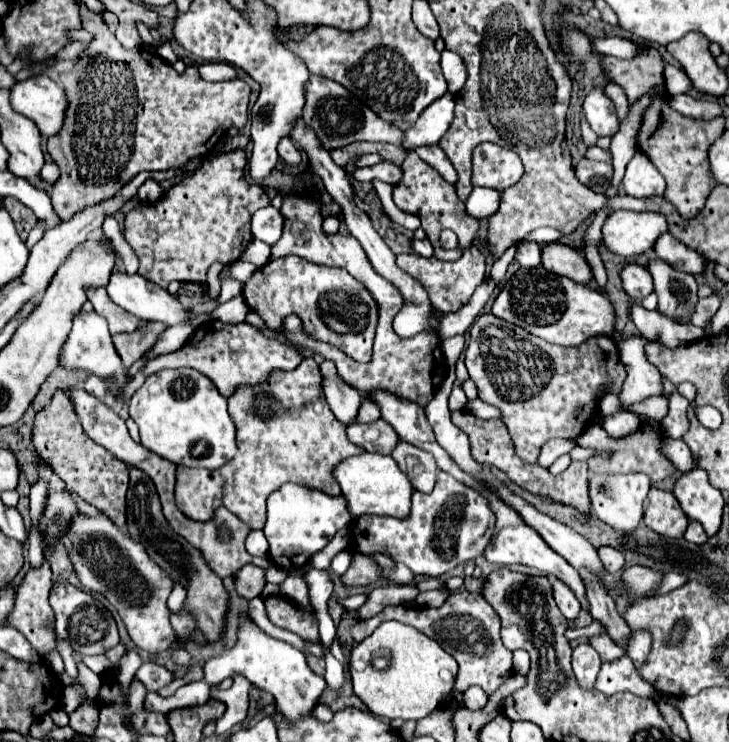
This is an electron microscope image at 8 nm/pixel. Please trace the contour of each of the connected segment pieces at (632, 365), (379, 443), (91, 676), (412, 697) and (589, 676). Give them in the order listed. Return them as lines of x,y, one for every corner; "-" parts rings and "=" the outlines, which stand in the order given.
629,336
621,338
617,346
621,362
627,370
627,378
623,382
619,400
623,404
635,404
653,394
661,394
661,374
645,356
647,340
643,336
=
375,420
371,424
353,422
347,426
347,438
355,446
361,446
363,450
377,454
391,454
393,446
397,444
395,430
383,420
=
75,658
75,664
77,664
77,670
81,672
81,684
87,688
87,696
89,696
89,700
95,702
95,698
97,698
97,690
99,690
99,682
101,682
99,674
95,674
93,670
89,670
89,668
81,662
81,658
=
383,622
369,638
353,646
351,658
351,676
353,690
365,702
365,706
381,718
401,718
401,720
421,720
431,714
437,706
441,706
451,694
457,678
457,662
451,654
447,654
433,638
425,636
417,628
411,628
403,622
=
583,642
573,650
573,672
583,690
595,688
599,668
601,668
601,658
589,642

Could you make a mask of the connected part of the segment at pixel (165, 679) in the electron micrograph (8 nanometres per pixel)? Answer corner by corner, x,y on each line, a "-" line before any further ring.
145,662
145,664
137,670
135,678
139,678
139,680
147,686
147,690
151,690
151,692
159,692
161,688
165,688
167,684
173,682
175,672
169,672
169,670
167,670
165,666
161,666
161,664

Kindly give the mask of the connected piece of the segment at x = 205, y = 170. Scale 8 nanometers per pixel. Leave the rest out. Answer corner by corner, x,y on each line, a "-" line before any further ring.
237,148
227,154
219,154
203,160
203,166
199,172
193,172
191,176
183,178
183,184
175,184
163,200
159,200
155,206
143,206
143,208
133,208
125,216
125,240
127,244
135,250
139,258
139,274
163,288
169,286
169,282
179,280
179,282
199,282
205,284
205,274
207,268
213,262
223,262
231,264
239,258
243,248
251,242
251,216
255,210
269,206
269,196
259,184
253,184
245,180
243,166
247,164
245,150

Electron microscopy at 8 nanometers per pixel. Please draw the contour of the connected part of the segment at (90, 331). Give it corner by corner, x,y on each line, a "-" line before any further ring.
81,312
75,318
73,330
71,330
71,334
69,334
69,338
67,338
65,346
63,346
63,358
65,358
65,366
71,368
71,370
85,370
85,372
95,374
95,376
101,376
101,378
115,376
115,382
109,386
109,392
111,394
117,394
119,388
127,382
127,374
123,370
123,364
121,364
119,354
113,348
107,322
99,314
95,314
95,312
91,312
91,314

